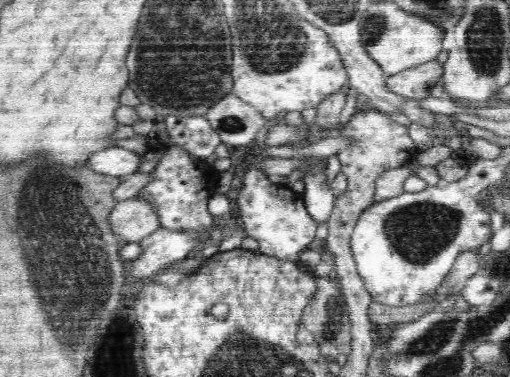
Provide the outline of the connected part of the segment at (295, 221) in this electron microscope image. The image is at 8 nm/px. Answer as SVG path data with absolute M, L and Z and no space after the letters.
M250 164L250 170L244 174L244 188L240 194L232 194L234 205L240 206L241 218L244 218L245 234L259 242L259 252L280 259L299 260L300 252L307 250L314 242L317 222L309 215L302 195L288 186L270 184L268 178Z

